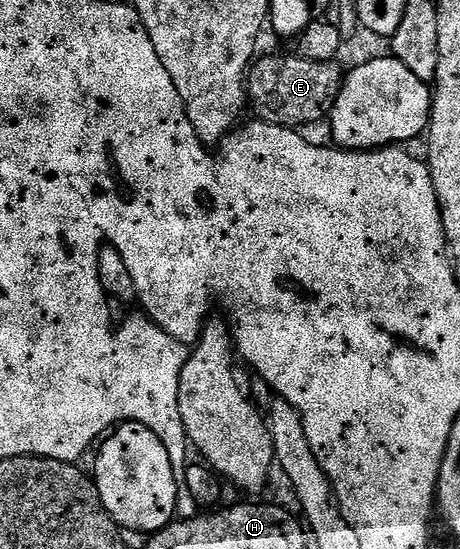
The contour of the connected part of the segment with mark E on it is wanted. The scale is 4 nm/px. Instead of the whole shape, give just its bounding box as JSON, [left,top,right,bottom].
[246,53,346,129]

